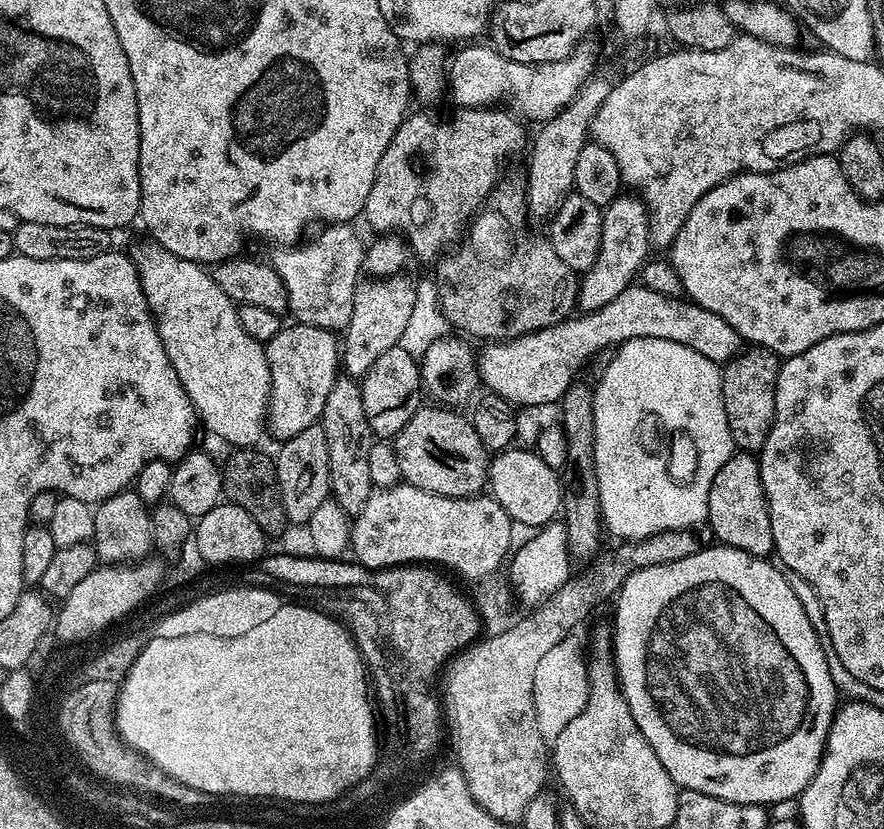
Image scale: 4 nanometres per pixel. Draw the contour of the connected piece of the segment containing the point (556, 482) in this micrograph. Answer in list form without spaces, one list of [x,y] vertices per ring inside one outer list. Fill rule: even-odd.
[[[511,448],[497,453],[488,467],[488,490],[517,525],[541,528],[553,521],[562,506],[561,477],[531,449]]]

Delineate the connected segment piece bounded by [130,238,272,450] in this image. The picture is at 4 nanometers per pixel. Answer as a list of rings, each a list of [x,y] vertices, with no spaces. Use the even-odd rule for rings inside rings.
[[[143,239],[130,249],[130,255],[138,270],[152,317],[156,320],[162,346],[194,406],[199,423],[203,427],[205,424],[218,439],[233,444],[233,449],[259,445],[260,435],[266,432],[268,399],[272,393],[272,371],[264,353],[264,345],[242,330],[236,301],[229,298],[218,282],[214,282],[207,267],[186,258],[178,258],[178,254],[170,254],[170,250],[166,250],[166,246],[157,240]]]

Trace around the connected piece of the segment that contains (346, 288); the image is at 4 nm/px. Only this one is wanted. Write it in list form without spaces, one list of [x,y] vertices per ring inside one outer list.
[[[332,222],[321,227],[312,244],[297,243],[295,246],[284,246],[279,249],[276,257],[270,260],[272,267],[278,270],[288,294],[288,312],[297,324],[309,324],[319,328],[343,330],[350,322],[350,314],[354,310],[354,294],[356,284],[360,280],[360,267],[366,251],[365,241],[360,241],[358,233],[348,222]]]

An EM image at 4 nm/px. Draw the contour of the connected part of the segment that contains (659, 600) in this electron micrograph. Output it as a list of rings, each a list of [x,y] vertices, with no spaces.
[[[701,547],[699,552],[690,554],[690,558],[662,566],[646,566],[625,578],[614,600],[614,655],[620,688],[630,706],[634,722],[638,722],[638,730],[646,742],[650,742],[654,754],[658,754],[658,762],[666,766],[666,774],[670,774],[677,789],[698,790],[702,794],[710,794],[714,798],[735,804],[773,806],[772,804],[780,804],[783,800],[795,801],[814,778],[820,759],[824,757],[824,747],[838,707],[838,689],[834,678],[830,678],[826,655],[819,645],[815,630],[802,603],[790,588],[785,573],[775,563],[767,564],[767,559],[751,556],[737,548],[715,547]]]

